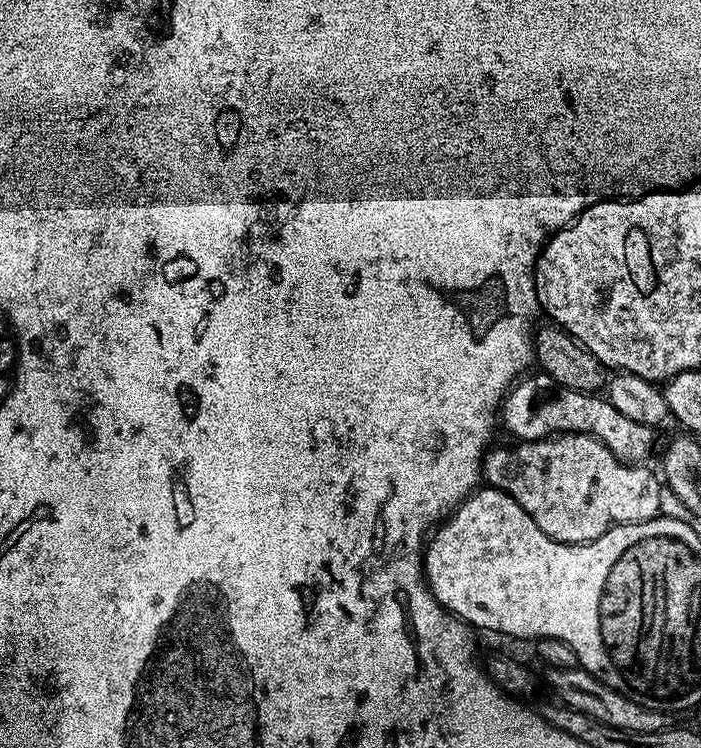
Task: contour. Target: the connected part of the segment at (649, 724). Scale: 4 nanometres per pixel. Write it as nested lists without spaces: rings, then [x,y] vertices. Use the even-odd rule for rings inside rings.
[[[582,667],[575,668],[548,668],[548,684],[556,688],[561,701],[567,707],[574,710],[582,710],[582,714],[590,714],[598,722],[606,726],[618,726],[618,730],[638,730],[649,732],[650,730],[662,730],[671,728],[674,724],[674,716],[671,712],[659,712],[656,708],[647,708],[646,705],[638,703],[637,700],[630,700],[626,694],[606,686],[598,678],[591,676]]]

